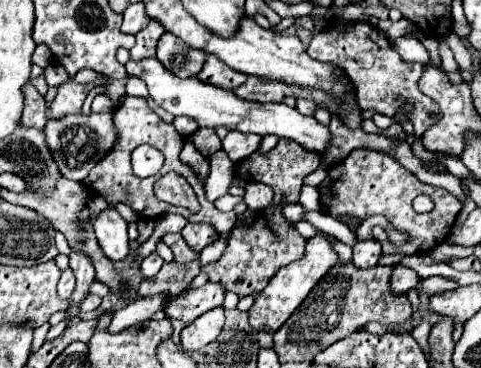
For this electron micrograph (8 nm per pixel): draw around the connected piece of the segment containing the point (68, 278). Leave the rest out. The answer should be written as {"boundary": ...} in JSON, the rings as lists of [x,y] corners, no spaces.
{"boundary":[[[67,268],[63,274],[61,274],[61,280],[59,280],[59,288],[57,288],[57,294],[61,300],[67,300],[69,294],[73,292],[73,286],[75,286],[75,278],[73,278],[73,272]]]}

